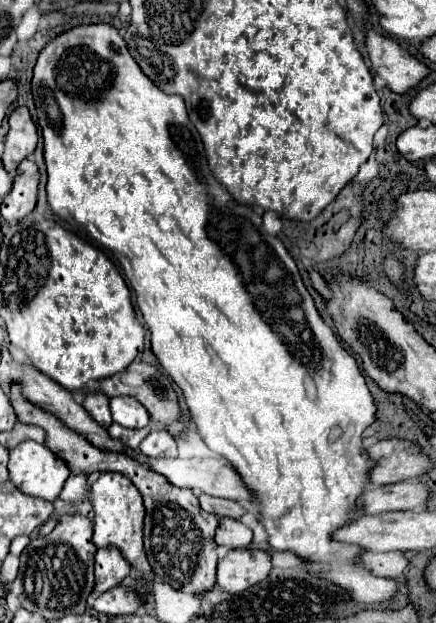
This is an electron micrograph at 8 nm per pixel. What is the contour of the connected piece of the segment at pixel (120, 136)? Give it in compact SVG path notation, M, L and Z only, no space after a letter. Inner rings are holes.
M109 24L77 26L57 36L39 54L31 86L33 86L35 106L37 106L37 120L39 120L43 142L45 142L45 164L49 174L49 180L47 180L49 206L73 230L85 234L99 248L107 250L125 270L125 276L137 294L137 304L145 318L145 324L151 330L153 354L157 356L163 370L171 376L171 380L181 388L189 418L193 420L201 440L215 454L221 454L223 458L229 460L233 470L241 476L243 486L251 492L253 500L259 504L259 524L265 528L269 544L275 550L289 550L307 562L329 564L329 570L319 572L321 578L325 578L327 582L335 586L341 586L351 596L351 600L359 606L375 606L375 604L389 602L397 594L397 580L375 576L367 568L359 566L359 560L361 560L359 556L365 552L361 546L333 540L335 530L339 530L341 526L347 526L349 522L361 516L361 508L355 502L367 490L367 484L369 484L367 474L375 466L375 460L363 452L361 438L365 428L373 424L377 406L357 366L357 360L341 346L335 332L325 324L319 312L315 314L315 302L311 294L307 292L301 280L301 274L297 270L297 264L287 252L281 238L267 234L263 230L261 216L255 216L255 212L249 206L233 202L227 188L209 170L201 136L187 116L183 98L161 92L141 72L137 62L131 58L125 40L119 36L119 32L113 26Z

